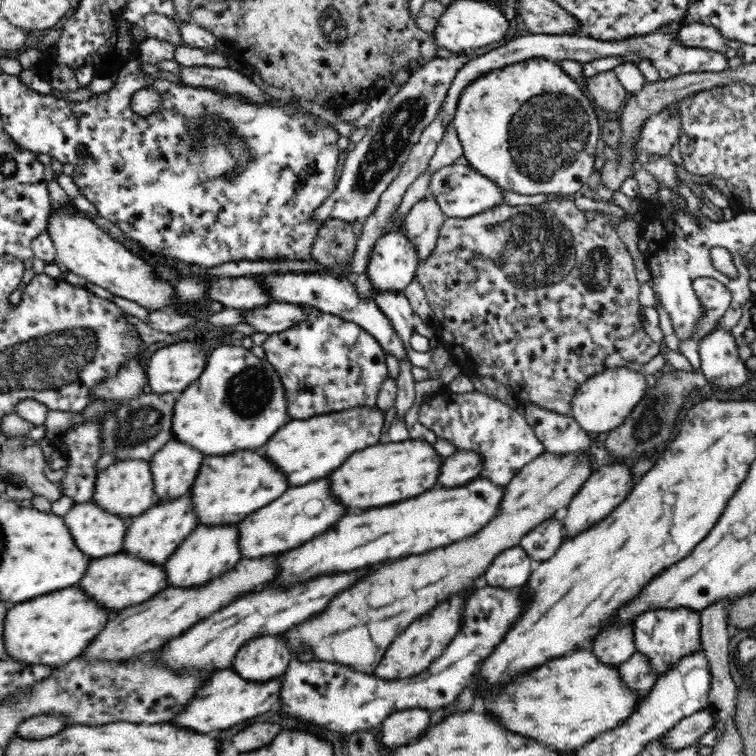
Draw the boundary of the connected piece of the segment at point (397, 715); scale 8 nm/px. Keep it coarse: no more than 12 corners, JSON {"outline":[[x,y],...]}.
{"outline":[[430,710],[390,714],[376,731],[400,746],[430,726]]}

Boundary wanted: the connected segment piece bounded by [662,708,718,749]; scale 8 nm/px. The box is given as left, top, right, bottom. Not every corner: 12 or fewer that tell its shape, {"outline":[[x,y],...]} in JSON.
{"outline":[[711,708],[697,710],[664,734],[664,747],[692,746],[718,722]]}

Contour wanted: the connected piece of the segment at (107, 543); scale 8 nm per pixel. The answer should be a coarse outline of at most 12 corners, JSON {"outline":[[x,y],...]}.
{"outline":[[91,500],[63,519],[86,556],[123,551],[128,520]]}

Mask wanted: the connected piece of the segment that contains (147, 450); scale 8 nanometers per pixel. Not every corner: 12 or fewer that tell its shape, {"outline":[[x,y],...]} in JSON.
{"outline":[[140,394],[101,424],[101,453],[150,460],[177,394]]}

